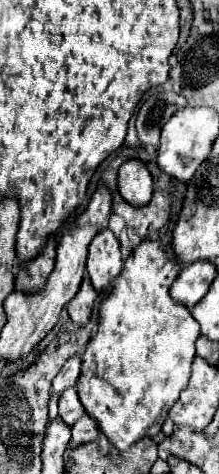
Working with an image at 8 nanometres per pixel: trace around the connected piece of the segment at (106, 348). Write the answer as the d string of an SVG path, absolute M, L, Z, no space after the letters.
M142 239L142 243L134 247L134 251L124 261L124 269L114 279L110 293L102 299L98 311L98 331L86 343L76 391L86 413L98 421L102 433L110 437L118 449L128 449L134 445L134 441L150 435L150 429L162 415L168 399L170 405L174 405L182 389L188 385L190 365L194 359L194 343L200 335L200 329L190 309L170 297L170 285L176 281L178 273L178 259L168 257L160 239Z

